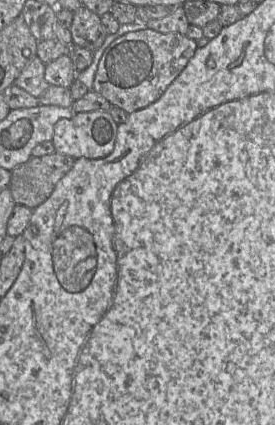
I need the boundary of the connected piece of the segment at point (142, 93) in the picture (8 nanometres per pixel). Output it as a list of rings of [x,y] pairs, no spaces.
[[[148,28],[129,32],[114,40],[103,53],[92,90],[104,97],[111,106],[119,107],[130,114],[156,101],[184,69],[196,49],[196,42],[184,34],[161,33]]]

